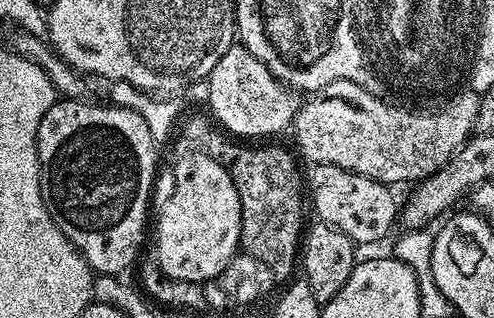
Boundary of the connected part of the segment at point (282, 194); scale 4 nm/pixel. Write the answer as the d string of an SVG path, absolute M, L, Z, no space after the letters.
M207 115L189 118L183 125L183 133L191 141L207 141L206 152L218 157L231 172L241 203L239 243L242 252L267 264L276 278L290 278L291 268L294 265L296 268L301 253L301 234L305 229L305 177L304 174L303 177L299 174L296 154L291 154L279 145L267 145L271 143L255 143L252 144L255 145L252 149L246 149L243 146L246 144L243 143L230 145L226 141L228 138L217 128L216 122Z

